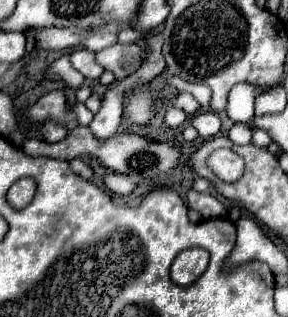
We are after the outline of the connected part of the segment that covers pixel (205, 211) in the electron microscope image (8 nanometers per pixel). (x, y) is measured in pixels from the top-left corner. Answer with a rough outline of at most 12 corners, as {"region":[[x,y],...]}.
{"region":[[188,192],[188,208],[204,220],[226,217],[226,209],[210,194]]}

